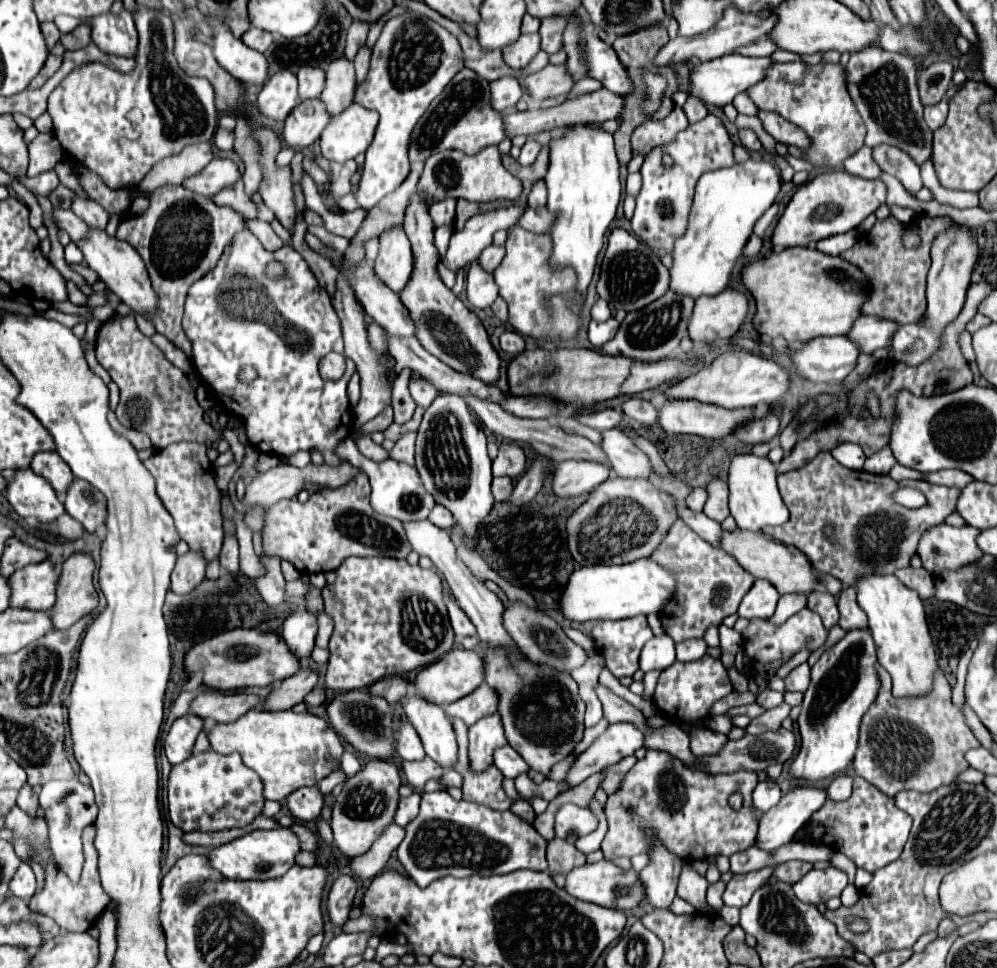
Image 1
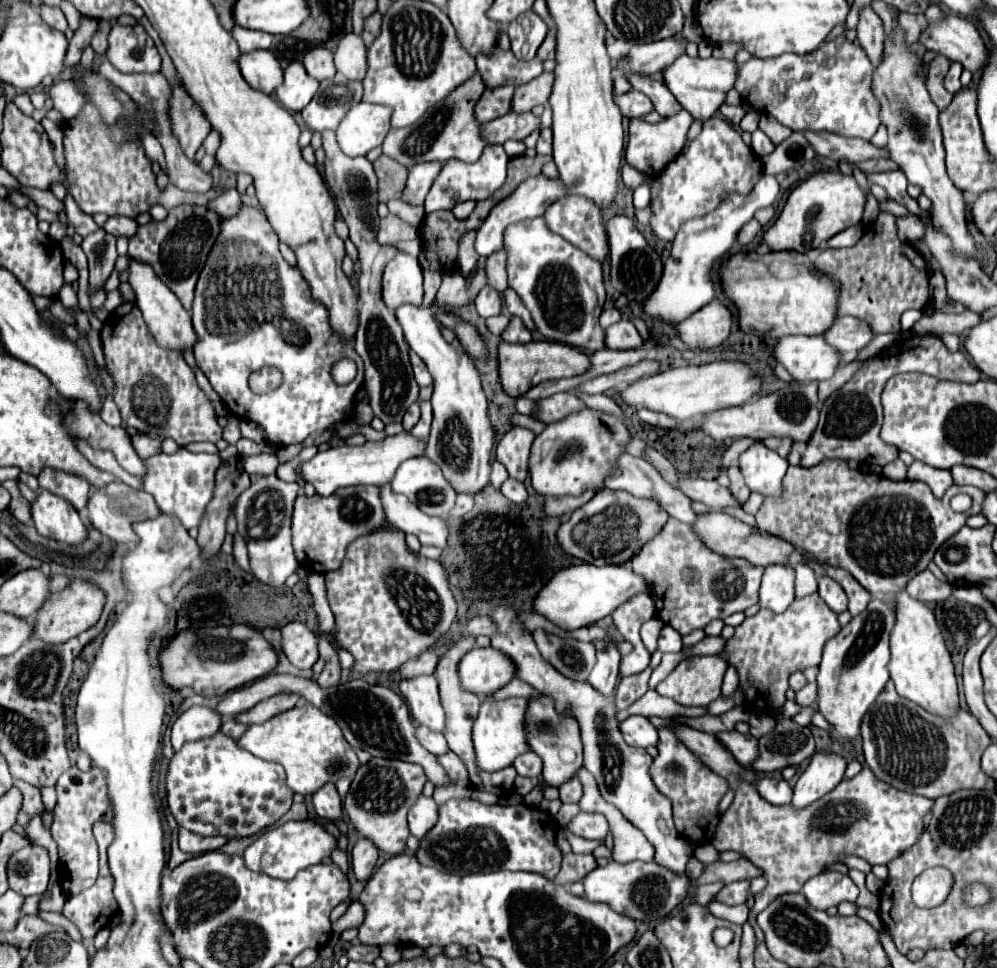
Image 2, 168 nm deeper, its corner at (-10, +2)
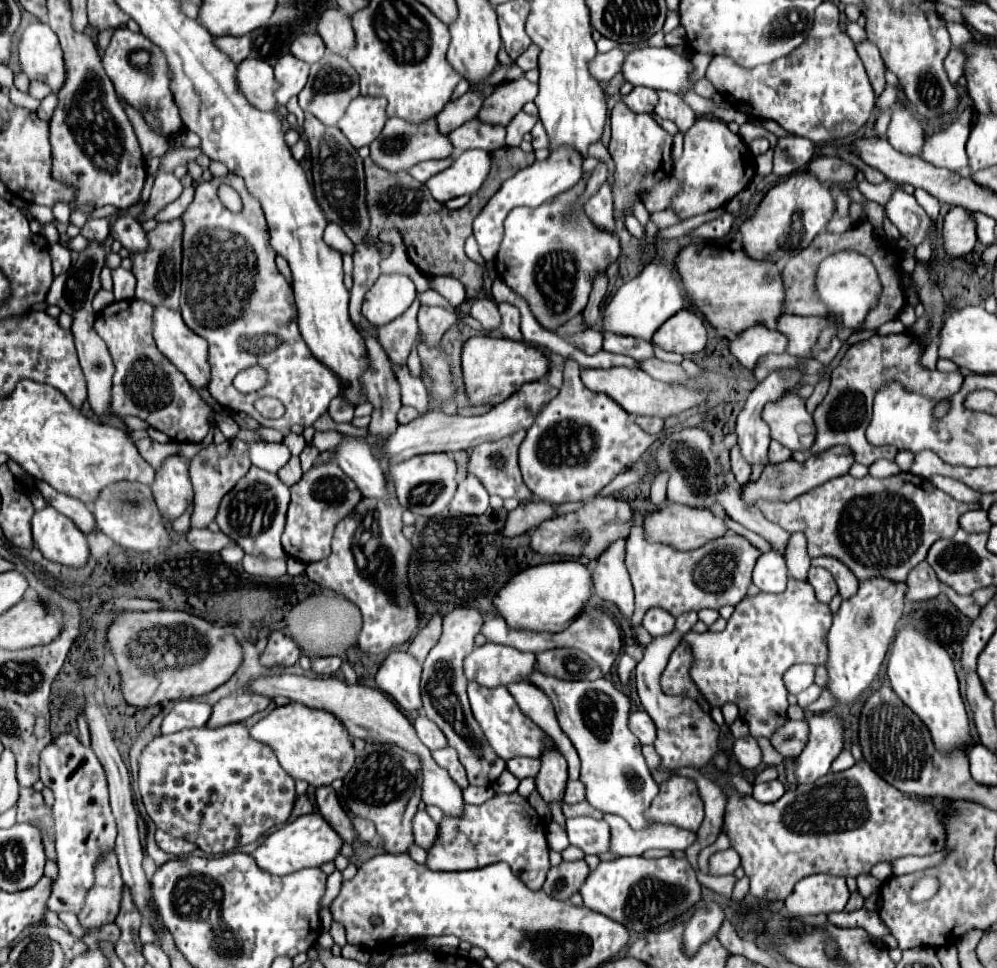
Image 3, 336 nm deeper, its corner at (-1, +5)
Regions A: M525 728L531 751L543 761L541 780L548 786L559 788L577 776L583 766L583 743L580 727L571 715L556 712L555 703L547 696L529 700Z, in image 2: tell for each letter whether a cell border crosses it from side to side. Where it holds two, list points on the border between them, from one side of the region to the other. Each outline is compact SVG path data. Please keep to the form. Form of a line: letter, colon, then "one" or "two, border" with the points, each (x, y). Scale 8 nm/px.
A: one

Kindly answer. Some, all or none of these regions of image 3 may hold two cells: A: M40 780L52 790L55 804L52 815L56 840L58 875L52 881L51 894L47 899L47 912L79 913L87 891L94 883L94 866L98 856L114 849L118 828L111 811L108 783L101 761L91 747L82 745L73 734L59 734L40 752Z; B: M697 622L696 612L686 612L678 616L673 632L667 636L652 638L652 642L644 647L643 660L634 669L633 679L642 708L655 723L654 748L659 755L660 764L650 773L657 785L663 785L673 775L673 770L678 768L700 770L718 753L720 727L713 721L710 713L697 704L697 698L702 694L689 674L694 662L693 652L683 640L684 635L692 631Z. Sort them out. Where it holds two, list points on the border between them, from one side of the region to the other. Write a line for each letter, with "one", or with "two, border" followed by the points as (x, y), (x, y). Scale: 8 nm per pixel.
A: one
B: two, border (683, 640), (670, 654), (659, 676), (658, 684), (669, 695), (689, 696), (696, 701)

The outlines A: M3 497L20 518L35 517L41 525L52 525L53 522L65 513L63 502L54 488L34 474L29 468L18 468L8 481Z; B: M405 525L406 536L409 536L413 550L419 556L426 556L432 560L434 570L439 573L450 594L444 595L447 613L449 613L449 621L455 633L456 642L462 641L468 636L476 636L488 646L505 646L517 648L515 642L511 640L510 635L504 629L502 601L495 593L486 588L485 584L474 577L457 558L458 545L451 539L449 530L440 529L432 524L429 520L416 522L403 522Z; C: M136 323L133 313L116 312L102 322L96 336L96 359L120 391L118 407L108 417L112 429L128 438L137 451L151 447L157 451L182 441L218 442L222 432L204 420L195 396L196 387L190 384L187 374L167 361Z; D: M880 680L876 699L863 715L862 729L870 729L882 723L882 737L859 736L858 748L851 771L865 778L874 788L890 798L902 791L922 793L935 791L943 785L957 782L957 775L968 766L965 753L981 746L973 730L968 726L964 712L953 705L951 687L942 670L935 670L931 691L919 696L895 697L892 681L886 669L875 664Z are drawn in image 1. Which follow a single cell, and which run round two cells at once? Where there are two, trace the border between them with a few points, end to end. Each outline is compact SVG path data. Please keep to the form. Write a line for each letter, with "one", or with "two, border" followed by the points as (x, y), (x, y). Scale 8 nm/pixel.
A: one
B: two, border (449, 594), (469, 618), (476, 635)
C: two, border (114, 411), (116, 417), (125, 426), (143, 431), (149, 437), (153, 446)
D: one

